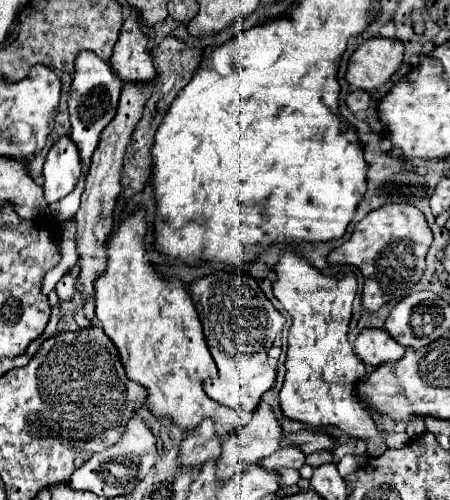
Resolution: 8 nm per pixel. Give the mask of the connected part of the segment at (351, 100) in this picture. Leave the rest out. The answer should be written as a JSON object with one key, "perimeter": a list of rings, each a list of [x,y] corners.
{"perimeter":[[[352,89],[346,97],[346,107],[352,111],[352,113],[358,113],[358,111],[366,111],[370,105],[370,93],[362,91],[362,89]]]}

